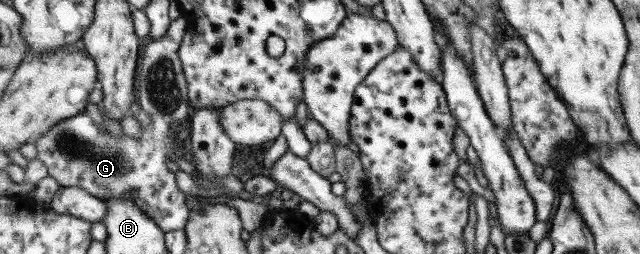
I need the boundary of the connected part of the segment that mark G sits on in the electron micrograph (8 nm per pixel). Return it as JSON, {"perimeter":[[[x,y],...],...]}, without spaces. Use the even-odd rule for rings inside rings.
{"perimeter":[[[179,16],[177,19],[174,19],[171,22],[170,28],[168,29],[168,33],[164,34],[164,37],[160,39],[147,40],[144,48],[144,59],[140,61],[140,67],[138,68],[138,75],[136,78],[140,78],[140,100],[137,101],[140,109],[147,115],[150,120],[149,125],[146,128],[142,128],[141,138],[138,140],[135,139],[134,136],[129,136],[125,134],[123,131],[123,135],[113,136],[107,132],[98,130],[98,126],[94,124],[94,120],[88,116],[88,114],[82,113],[76,117],[72,117],[72,119],[64,119],[62,123],[57,124],[52,127],[52,130],[49,130],[47,134],[41,136],[38,140],[34,141],[38,155],[37,158],[40,159],[48,168],[49,168],[49,176],[52,176],[54,180],[56,180],[61,187],[64,188],[84,188],[84,190],[88,190],[91,195],[100,197],[102,200],[109,199],[110,197],[116,197],[121,199],[128,199],[134,201],[145,213],[148,213],[148,216],[151,216],[159,225],[160,228],[163,229],[165,233],[174,232],[175,230],[185,229],[187,226],[187,222],[189,221],[191,215],[191,208],[187,205],[186,194],[178,188],[178,184],[176,184],[176,174],[174,172],[170,172],[168,170],[168,166],[166,166],[166,160],[168,158],[173,160],[175,156],[182,155],[185,151],[182,148],[181,144],[175,138],[175,128],[182,122],[186,122],[188,120],[188,116],[190,116],[190,100],[189,100],[189,88],[186,74],[184,73],[184,66],[182,65],[182,61],[180,61],[179,51],[183,47],[184,38],[187,36],[187,26],[188,21]]]}

